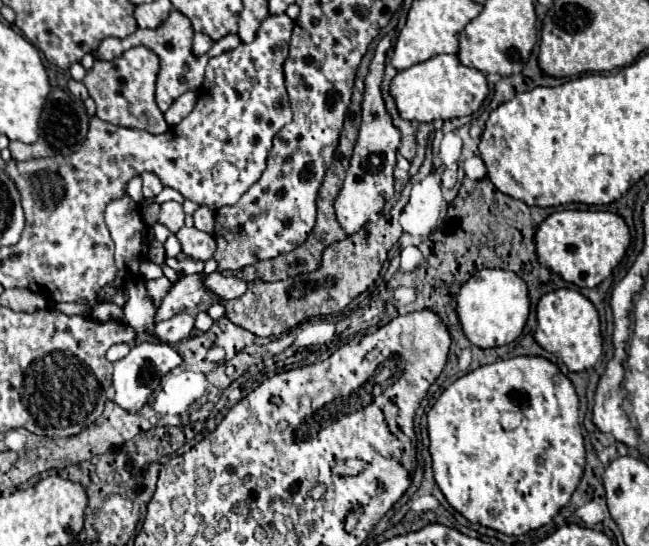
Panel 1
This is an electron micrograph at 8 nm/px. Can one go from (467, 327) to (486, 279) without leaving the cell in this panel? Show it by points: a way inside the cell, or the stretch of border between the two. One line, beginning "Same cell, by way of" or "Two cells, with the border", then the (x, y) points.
Same cell, by way of (487, 306)

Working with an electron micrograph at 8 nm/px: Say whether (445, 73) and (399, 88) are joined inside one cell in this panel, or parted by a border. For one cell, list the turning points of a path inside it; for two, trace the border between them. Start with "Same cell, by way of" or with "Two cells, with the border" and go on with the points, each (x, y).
Same cell, by way of (422, 79)

